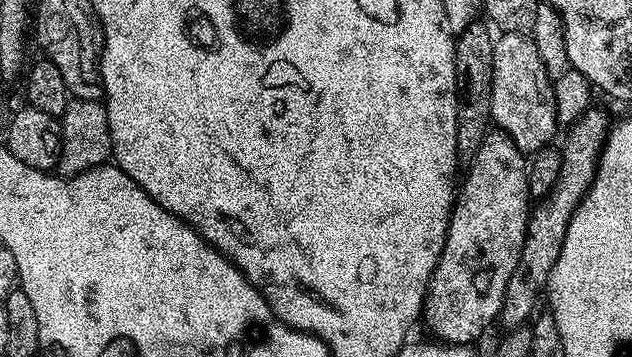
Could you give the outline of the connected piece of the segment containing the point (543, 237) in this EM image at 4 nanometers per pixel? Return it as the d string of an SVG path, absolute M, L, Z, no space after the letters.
M598 107L588 109L566 130L567 142L561 145L561 173L557 175L557 183L551 188L551 192L536 204L539 205L536 209L534 206L530 210L525 243L521 247L521 259L517 267L513 267L513 275L509 275L509 283L505 287L503 306L497 318L498 324L504 325L504 330L510 331L524 326L536 312L535 304L539 297L541 301L541 294L546 290L547 280L553 271L553 263L557 263L557 255L561 255L565 231L569 231L569 223L593 183L608 132L609 120L607 121L606 115Z

